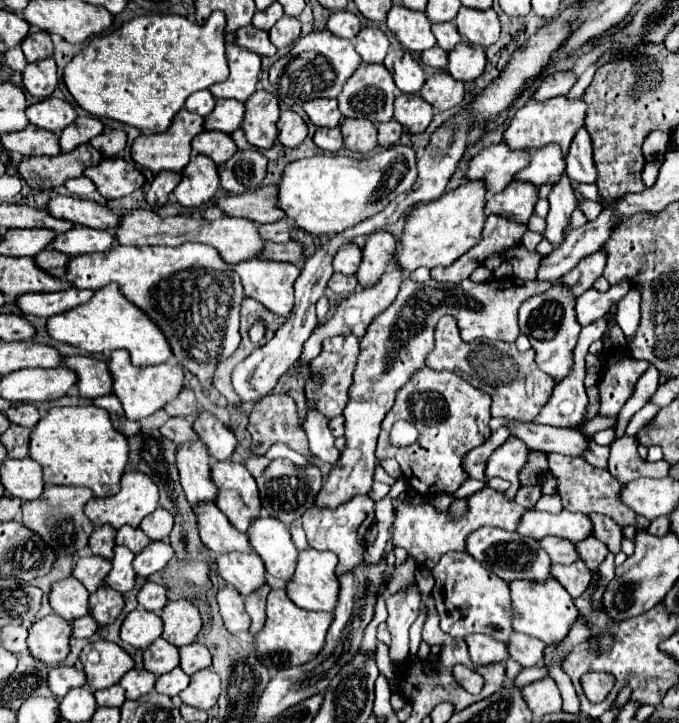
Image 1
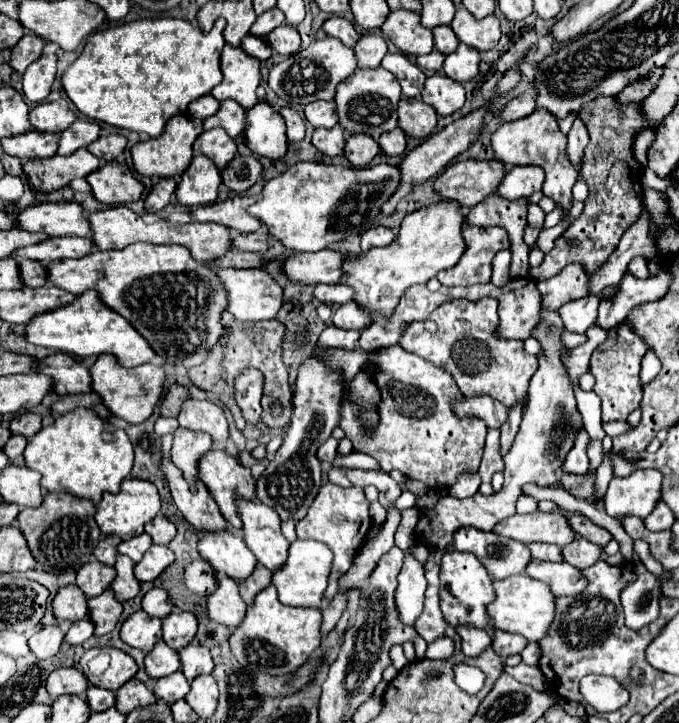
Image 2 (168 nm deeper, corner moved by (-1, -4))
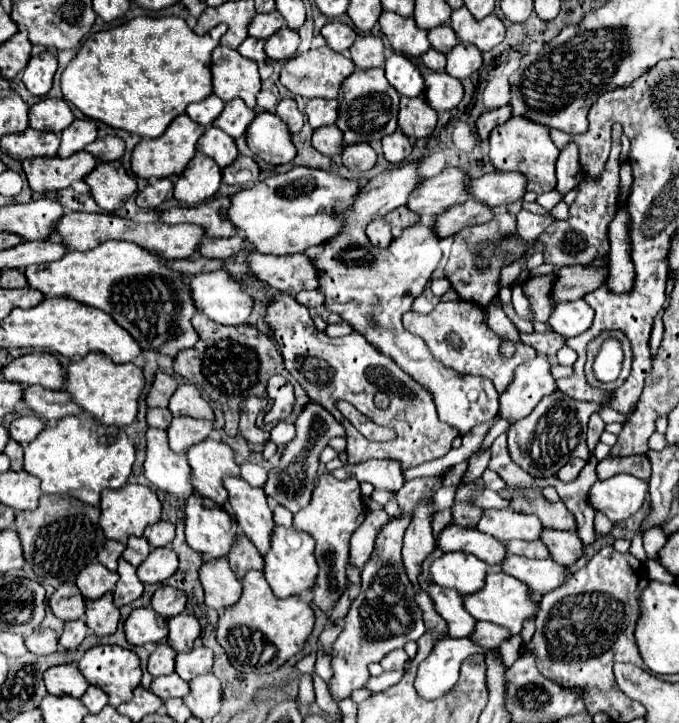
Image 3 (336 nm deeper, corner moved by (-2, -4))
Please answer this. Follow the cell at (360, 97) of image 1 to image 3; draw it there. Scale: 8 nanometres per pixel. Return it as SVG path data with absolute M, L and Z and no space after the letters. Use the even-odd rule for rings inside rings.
M371 68L371 70L355 70L347 80L343 80L339 88L339 118L337 126L343 132L345 144L355 142L373 142L381 140L387 134L393 134L397 130L397 112L399 112L399 92L389 84L385 78L383 68Z

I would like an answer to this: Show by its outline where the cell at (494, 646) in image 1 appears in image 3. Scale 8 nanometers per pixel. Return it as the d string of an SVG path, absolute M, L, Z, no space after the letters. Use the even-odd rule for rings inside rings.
M419 576L419 582L421 582L421 588L427 590L429 596L433 598L437 612L447 620L449 636L451 638L471 638L477 620L465 610L463 598L457 592L439 588L437 584L427 584L421 576Z

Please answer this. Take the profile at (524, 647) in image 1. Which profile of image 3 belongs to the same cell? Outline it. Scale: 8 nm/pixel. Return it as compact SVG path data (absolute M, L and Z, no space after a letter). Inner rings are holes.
M479 622L479 628L475 628L475 636L471 636L477 644L481 644L483 648L499 648L501 642L511 638L511 632L507 632L507 628L499 628L497 624L487 624L487 622Z

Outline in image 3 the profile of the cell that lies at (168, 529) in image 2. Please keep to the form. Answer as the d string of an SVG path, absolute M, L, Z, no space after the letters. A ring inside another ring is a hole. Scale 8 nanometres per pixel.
M159 520L159 522L145 528L145 538L155 548L157 546L169 546L173 536L175 536L175 526L171 522L167 522L167 520Z

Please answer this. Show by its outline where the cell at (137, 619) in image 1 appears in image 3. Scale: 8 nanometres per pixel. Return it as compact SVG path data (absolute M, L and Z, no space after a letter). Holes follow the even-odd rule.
M139 608L125 620L125 638L131 646L161 642L167 636L167 620L151 608Z

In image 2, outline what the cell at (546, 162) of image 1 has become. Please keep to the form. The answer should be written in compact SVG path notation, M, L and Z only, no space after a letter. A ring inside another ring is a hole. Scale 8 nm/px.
M514 166L506 170L502 182L494 190L494 194L506 198L506 200L518 200L528 198L532 192L540 190L544 182L542 168L536 166Z

